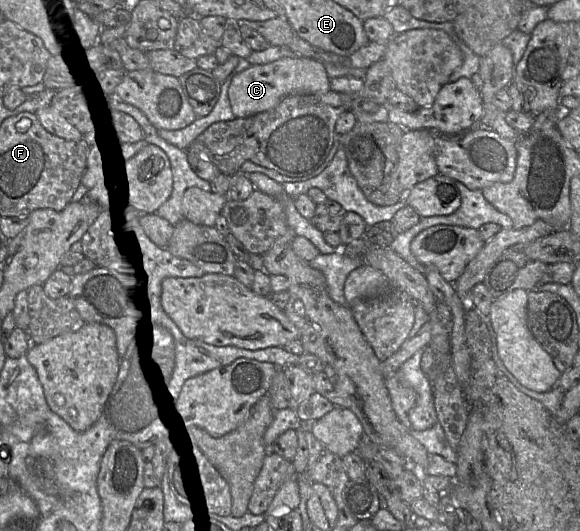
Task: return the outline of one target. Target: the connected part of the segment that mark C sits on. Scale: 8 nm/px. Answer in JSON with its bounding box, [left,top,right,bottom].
[228,57,330,118]

